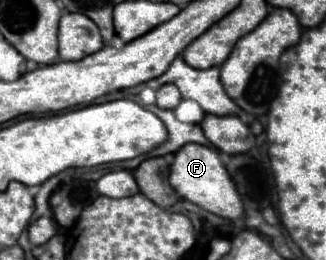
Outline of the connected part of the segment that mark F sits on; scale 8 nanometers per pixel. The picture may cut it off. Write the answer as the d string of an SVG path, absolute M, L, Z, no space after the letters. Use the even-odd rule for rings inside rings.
M184 145L176 153L174 163L170 165L168 179L180 197L196 203L198 207L202 207L218 217L224 217L230 221L246 217L246 211L244 211L244 205L236 191L236 185L232 183L226 167L222 165L216 149L210 149L206 145Z

